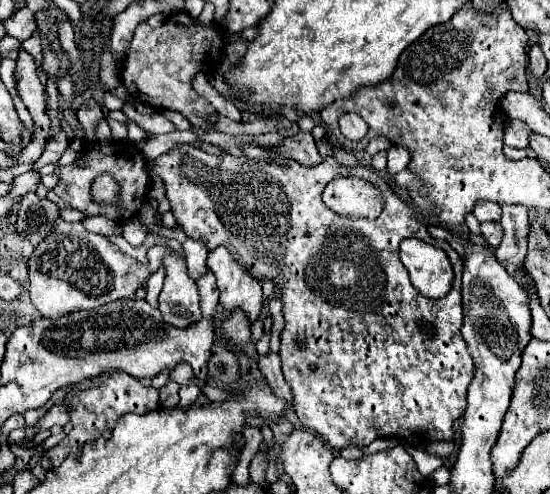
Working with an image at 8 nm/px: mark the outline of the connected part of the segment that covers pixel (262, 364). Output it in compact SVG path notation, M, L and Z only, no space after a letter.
M269 352L265 356L259 356L257 358L257 368L265 376L265 380L269 380L273 392L277 396L285 398L291 404L291 392L289 392L289 386L287 386L283 374L281 374L281 368L279 368L279 354Z

